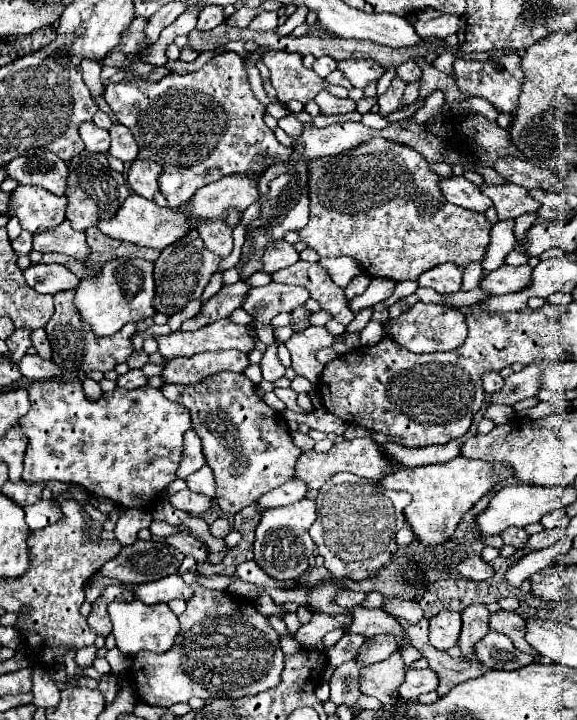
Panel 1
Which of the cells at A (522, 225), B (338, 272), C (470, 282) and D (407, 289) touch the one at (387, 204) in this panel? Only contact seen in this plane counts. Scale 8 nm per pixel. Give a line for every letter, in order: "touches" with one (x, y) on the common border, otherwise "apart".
A: apart
B: touches (347, 256)
C: touches (471, 263)
D: touches (406, 279)

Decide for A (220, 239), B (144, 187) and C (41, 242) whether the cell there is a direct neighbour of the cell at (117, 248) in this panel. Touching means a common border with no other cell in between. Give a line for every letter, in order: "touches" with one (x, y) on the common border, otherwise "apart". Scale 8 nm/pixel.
A: apart
B: apart
C: touches (89, 249)

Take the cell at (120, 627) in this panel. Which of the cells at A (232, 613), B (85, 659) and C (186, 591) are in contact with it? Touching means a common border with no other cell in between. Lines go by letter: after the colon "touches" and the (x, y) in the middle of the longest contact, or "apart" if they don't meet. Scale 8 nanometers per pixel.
A: touches (168, 648)
B: apart
C: touches (150, 604)

